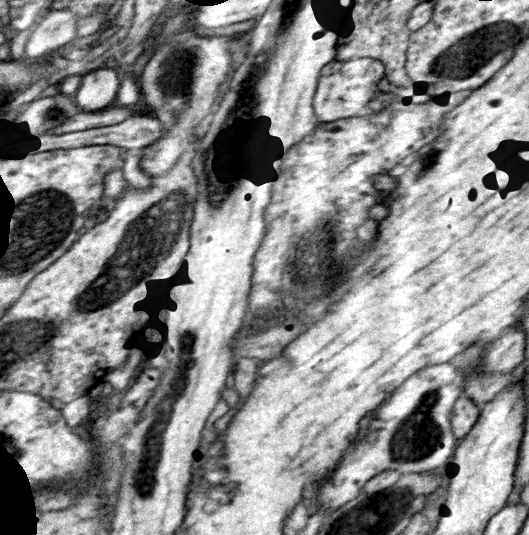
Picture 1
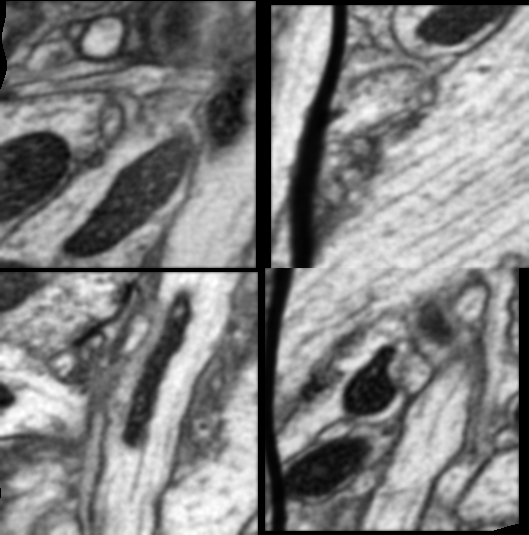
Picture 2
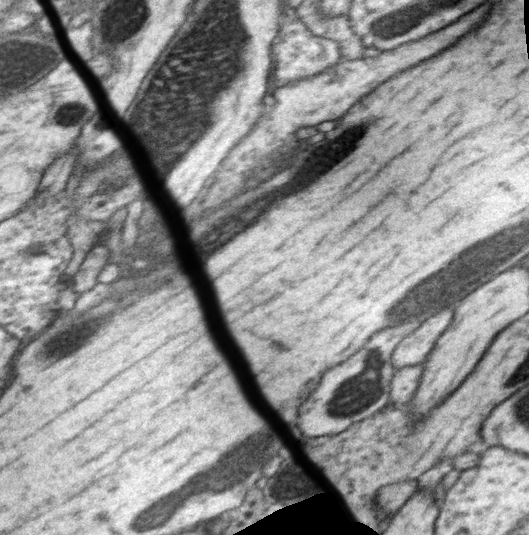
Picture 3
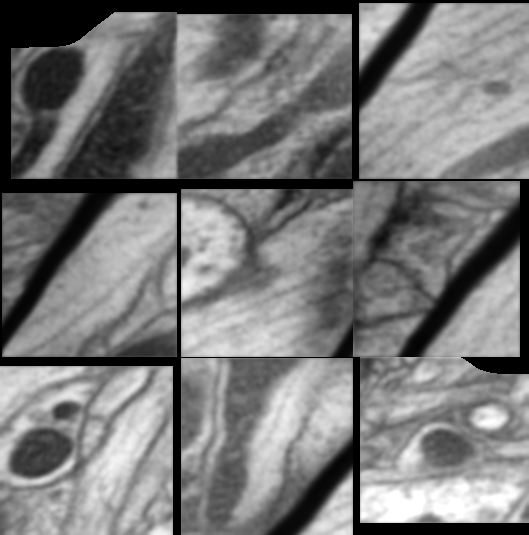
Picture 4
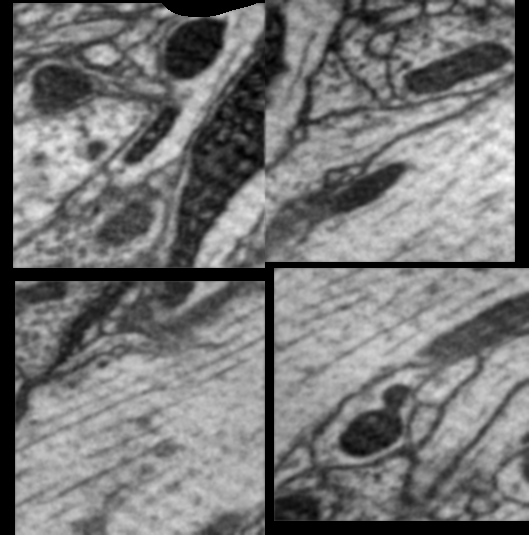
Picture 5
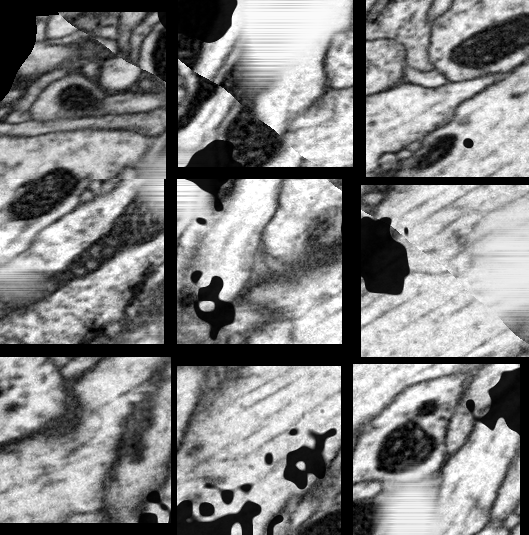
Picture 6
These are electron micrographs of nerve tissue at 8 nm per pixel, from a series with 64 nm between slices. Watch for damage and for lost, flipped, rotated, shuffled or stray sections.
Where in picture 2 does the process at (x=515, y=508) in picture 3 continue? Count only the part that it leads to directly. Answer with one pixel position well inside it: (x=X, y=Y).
(x=500, y=492)

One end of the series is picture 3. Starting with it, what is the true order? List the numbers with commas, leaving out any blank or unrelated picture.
3, 5, 4, 6, 1, 2

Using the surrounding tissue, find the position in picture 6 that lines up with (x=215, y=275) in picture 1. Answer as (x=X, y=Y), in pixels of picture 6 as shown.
(x=218, y=246)

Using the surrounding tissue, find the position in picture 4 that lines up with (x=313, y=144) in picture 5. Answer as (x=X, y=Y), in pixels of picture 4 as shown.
(x=372, y=351)

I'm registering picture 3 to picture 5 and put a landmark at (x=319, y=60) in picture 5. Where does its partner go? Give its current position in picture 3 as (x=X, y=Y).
(x=277, y=22)

